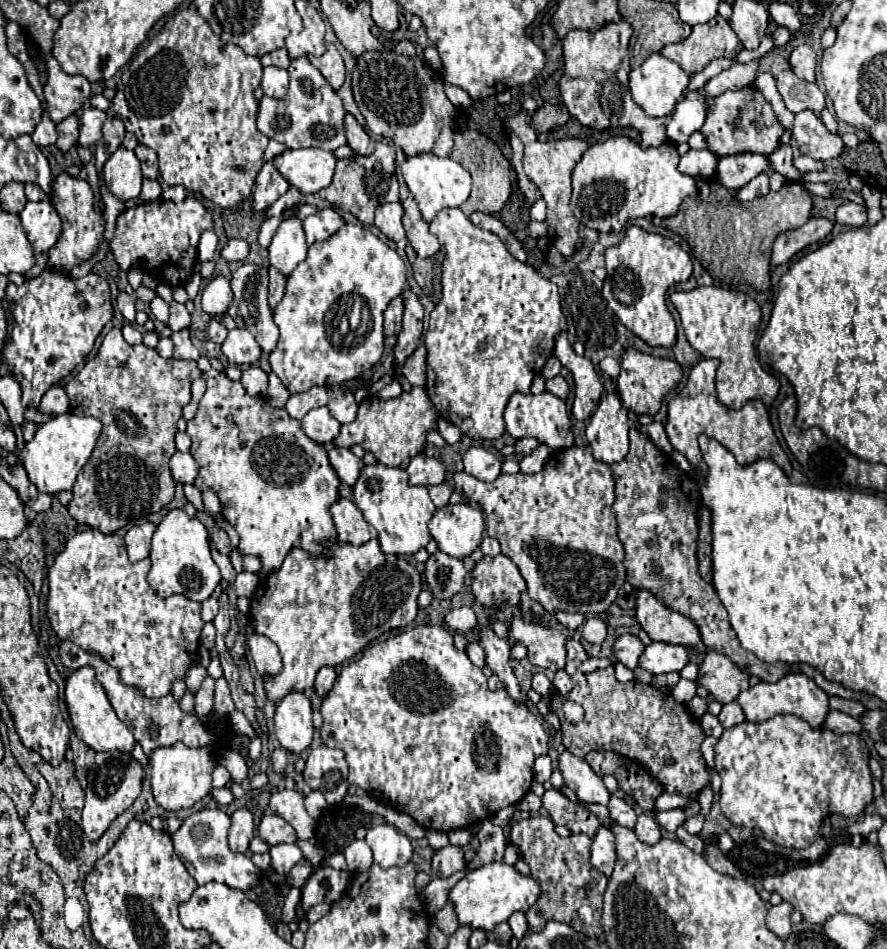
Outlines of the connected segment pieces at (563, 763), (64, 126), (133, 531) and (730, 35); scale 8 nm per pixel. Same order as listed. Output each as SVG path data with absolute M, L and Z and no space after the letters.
M565 751L559 757L559 771L563 773L565 785L575 791L581 803L599 803L599 805L609 803L611 795L603 785L603 779L595 775L595 771L589 767L585 759L579 759L569 751Z
M69 115L65 121L61 121L57 125L57 133L59 133L59 139L57 139L57 149L61 155L65 155L75 143L77 143L77 137L79 137L79 131L77 131L77 115Z
M143 523L143 525L135 525L127 531L125 535L125 543L127 543L127 553L129 553L129 561L139 561L145 559L149 555L151 549L151 537L155 533L155 525L153 523Z
M717 15L713 21L695 25L691 35L685 41L665 45L661 55L675 61L687 75L701 73L713 59L727 57L733 59L743 51L737 35L729 23Z

